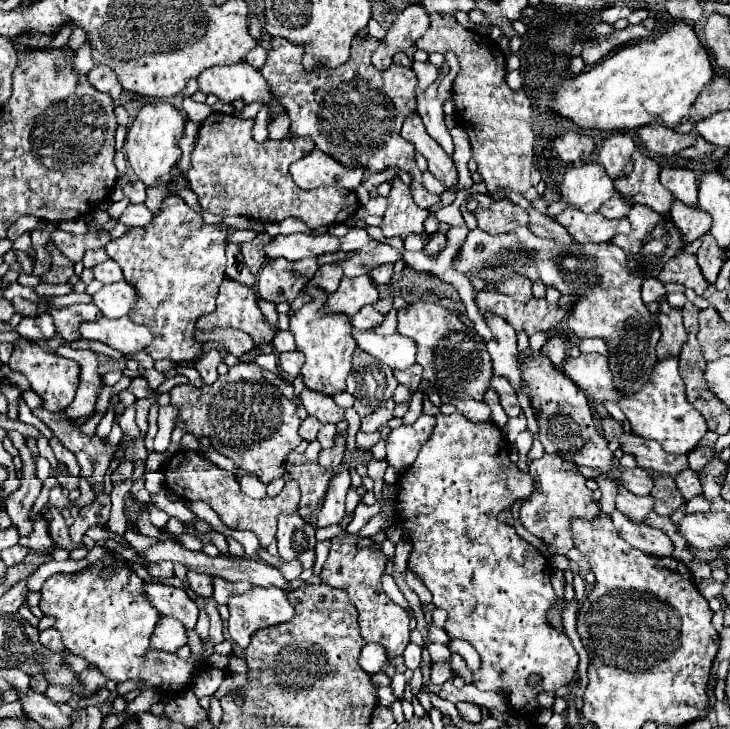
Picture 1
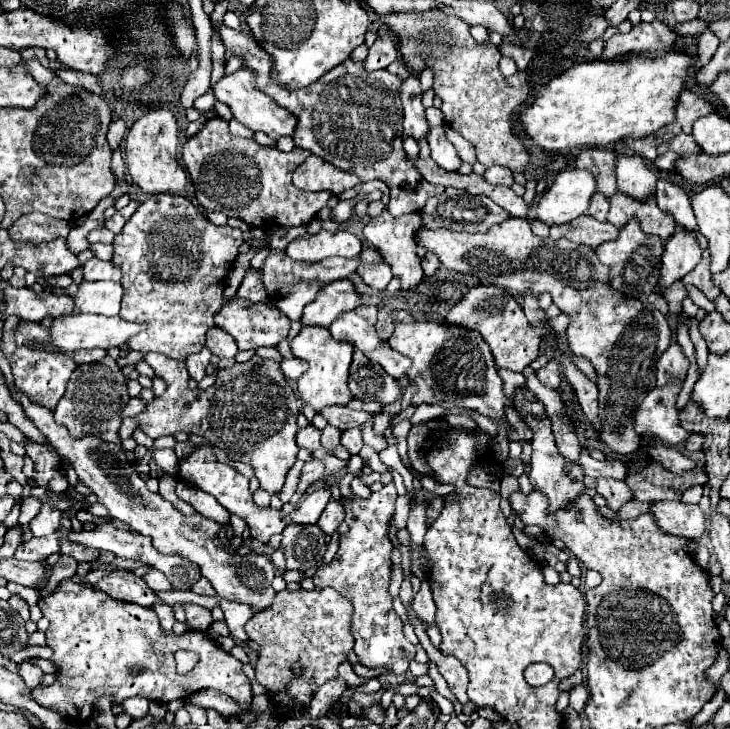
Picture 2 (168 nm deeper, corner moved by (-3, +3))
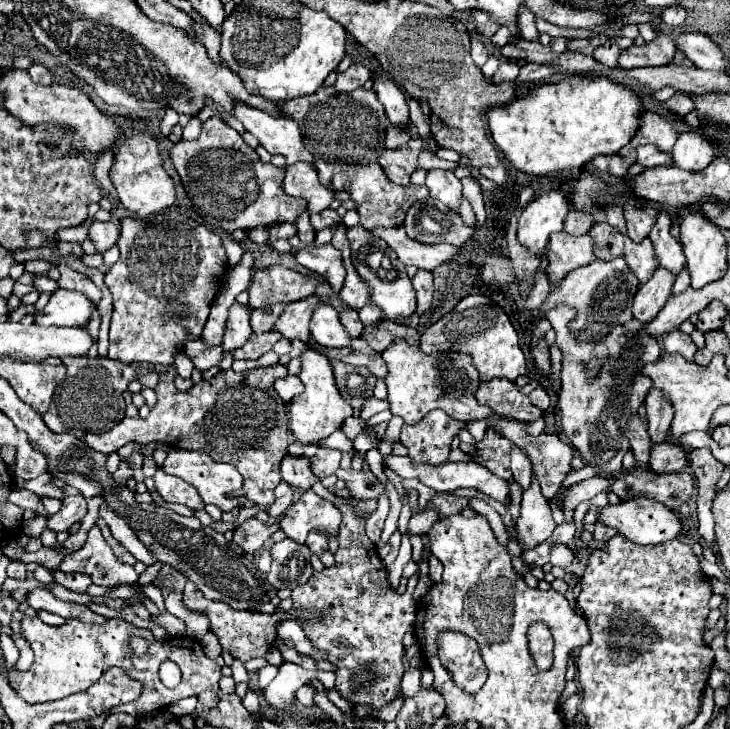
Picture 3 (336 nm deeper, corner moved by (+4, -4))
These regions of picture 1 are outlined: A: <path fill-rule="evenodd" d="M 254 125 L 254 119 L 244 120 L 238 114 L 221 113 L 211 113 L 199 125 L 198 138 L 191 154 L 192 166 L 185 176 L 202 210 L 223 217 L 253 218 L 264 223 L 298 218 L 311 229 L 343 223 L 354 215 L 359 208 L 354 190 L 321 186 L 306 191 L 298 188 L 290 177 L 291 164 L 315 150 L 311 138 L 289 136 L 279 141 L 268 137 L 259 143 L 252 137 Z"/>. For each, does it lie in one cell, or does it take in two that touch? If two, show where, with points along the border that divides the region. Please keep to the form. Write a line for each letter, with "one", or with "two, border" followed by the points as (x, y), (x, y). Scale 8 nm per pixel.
A: one

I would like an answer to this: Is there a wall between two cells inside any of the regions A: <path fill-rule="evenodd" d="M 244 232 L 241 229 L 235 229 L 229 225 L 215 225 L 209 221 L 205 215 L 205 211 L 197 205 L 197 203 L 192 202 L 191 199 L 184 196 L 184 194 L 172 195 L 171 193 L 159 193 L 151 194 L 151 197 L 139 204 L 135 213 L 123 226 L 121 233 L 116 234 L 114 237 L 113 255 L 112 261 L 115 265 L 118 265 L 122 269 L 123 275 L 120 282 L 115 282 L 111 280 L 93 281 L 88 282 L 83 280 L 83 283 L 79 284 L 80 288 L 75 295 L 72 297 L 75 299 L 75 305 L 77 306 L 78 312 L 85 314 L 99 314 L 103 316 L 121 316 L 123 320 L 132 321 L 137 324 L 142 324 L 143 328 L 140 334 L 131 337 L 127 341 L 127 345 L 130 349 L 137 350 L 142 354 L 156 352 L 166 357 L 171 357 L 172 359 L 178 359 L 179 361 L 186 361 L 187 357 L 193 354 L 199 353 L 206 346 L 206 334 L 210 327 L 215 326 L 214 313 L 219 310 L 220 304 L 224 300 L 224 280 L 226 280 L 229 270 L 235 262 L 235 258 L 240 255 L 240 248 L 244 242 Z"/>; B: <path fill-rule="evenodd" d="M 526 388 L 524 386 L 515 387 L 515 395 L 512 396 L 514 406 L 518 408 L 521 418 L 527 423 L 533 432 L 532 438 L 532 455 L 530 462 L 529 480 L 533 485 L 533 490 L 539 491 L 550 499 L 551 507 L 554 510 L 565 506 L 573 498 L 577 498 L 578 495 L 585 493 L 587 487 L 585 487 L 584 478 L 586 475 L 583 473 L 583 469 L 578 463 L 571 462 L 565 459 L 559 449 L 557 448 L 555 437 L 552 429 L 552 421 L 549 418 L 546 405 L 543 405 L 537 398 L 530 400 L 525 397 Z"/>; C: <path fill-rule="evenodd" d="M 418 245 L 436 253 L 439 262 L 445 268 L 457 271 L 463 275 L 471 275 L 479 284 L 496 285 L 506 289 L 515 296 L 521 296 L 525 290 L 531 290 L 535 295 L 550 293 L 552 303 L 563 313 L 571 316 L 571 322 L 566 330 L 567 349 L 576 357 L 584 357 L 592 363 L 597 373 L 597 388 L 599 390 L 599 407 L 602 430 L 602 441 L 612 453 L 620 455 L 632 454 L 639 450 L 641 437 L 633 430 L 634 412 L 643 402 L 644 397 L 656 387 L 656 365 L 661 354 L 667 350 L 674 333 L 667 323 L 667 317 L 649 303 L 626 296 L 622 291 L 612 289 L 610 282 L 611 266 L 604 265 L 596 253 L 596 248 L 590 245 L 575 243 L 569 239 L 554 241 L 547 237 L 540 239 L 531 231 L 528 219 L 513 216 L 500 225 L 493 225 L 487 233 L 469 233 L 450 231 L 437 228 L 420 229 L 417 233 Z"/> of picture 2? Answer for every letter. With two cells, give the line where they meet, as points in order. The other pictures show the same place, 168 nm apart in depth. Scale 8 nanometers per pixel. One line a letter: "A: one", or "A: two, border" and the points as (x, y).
A: two, border (120, 281), (123, 294), (119, 315)
B: one
C: one

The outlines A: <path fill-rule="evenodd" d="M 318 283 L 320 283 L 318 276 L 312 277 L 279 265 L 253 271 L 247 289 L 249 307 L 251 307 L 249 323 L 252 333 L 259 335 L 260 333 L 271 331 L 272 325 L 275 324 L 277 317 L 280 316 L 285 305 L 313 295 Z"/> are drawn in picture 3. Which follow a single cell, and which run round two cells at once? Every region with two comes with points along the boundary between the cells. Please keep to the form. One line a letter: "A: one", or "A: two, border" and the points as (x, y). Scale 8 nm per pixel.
A: two, border (284, 305), (277, 302), (251, 309)

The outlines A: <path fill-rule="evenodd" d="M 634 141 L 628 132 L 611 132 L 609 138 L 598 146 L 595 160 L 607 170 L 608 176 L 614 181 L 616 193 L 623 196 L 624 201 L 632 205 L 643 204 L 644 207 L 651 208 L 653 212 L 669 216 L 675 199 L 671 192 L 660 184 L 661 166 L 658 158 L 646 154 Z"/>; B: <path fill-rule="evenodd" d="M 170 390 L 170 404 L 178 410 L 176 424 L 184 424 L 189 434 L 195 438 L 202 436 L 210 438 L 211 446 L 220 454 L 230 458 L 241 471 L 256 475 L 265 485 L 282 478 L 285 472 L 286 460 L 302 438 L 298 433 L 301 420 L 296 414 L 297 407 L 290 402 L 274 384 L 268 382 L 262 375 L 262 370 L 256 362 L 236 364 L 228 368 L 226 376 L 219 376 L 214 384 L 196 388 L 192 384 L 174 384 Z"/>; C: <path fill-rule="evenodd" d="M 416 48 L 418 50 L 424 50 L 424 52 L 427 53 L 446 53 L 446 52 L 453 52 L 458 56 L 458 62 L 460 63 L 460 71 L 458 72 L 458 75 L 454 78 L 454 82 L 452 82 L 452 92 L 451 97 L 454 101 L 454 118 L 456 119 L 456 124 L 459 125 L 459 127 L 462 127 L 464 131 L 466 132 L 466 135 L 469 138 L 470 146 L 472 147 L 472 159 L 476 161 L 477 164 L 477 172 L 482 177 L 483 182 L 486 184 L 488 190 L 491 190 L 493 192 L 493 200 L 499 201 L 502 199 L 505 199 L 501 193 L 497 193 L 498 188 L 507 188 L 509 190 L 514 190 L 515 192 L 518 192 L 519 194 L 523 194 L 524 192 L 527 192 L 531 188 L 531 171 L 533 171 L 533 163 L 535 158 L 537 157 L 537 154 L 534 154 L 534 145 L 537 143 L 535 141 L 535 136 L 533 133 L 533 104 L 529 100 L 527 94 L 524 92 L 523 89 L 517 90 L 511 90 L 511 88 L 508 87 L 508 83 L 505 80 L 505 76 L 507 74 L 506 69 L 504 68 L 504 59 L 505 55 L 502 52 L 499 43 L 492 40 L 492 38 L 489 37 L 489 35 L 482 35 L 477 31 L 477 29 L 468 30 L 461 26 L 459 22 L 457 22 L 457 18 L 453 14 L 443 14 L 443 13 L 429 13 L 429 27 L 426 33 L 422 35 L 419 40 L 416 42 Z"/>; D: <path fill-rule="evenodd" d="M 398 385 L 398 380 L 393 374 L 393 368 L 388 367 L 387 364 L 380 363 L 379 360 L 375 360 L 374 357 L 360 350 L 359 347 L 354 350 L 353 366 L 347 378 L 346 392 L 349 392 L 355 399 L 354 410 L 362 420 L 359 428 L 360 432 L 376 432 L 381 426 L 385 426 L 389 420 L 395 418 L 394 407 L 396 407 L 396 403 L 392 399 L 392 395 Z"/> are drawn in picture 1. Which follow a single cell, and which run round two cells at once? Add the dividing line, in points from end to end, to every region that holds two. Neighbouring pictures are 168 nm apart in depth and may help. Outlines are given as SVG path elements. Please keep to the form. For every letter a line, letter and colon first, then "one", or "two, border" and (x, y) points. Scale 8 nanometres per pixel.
A: two, border (637, 147), (631, 154), (632, 171), (628, 175), (621, 175), (614, 181)
B: one
C: one
D: two, border (391, 399), (388, 399), (361, 418)

